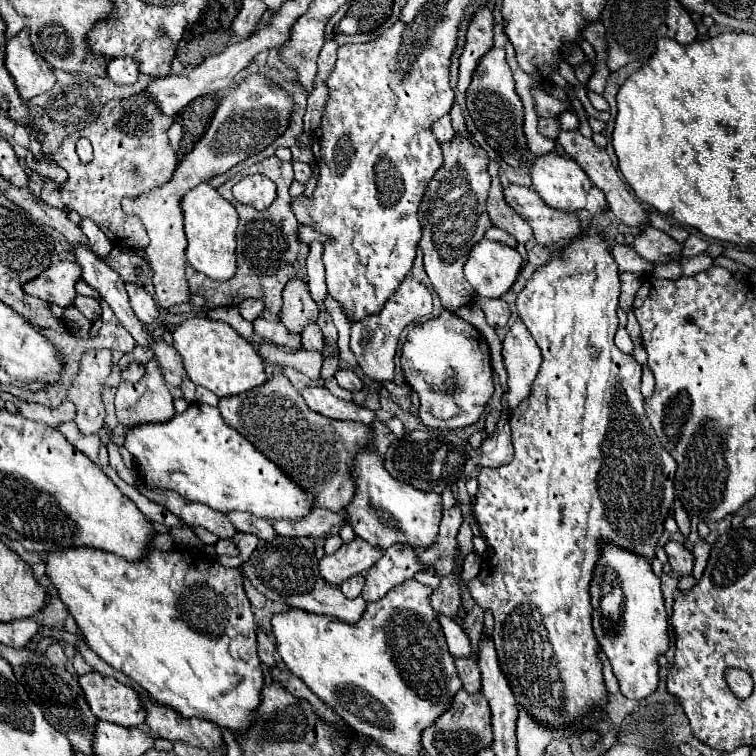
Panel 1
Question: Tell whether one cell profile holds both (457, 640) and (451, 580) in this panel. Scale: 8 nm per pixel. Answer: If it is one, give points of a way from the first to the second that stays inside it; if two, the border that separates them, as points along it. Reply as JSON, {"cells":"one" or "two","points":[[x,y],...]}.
{"cells":"two","points":[[438,614],[444,614],[445,616],[454,619],[458,618]]}

